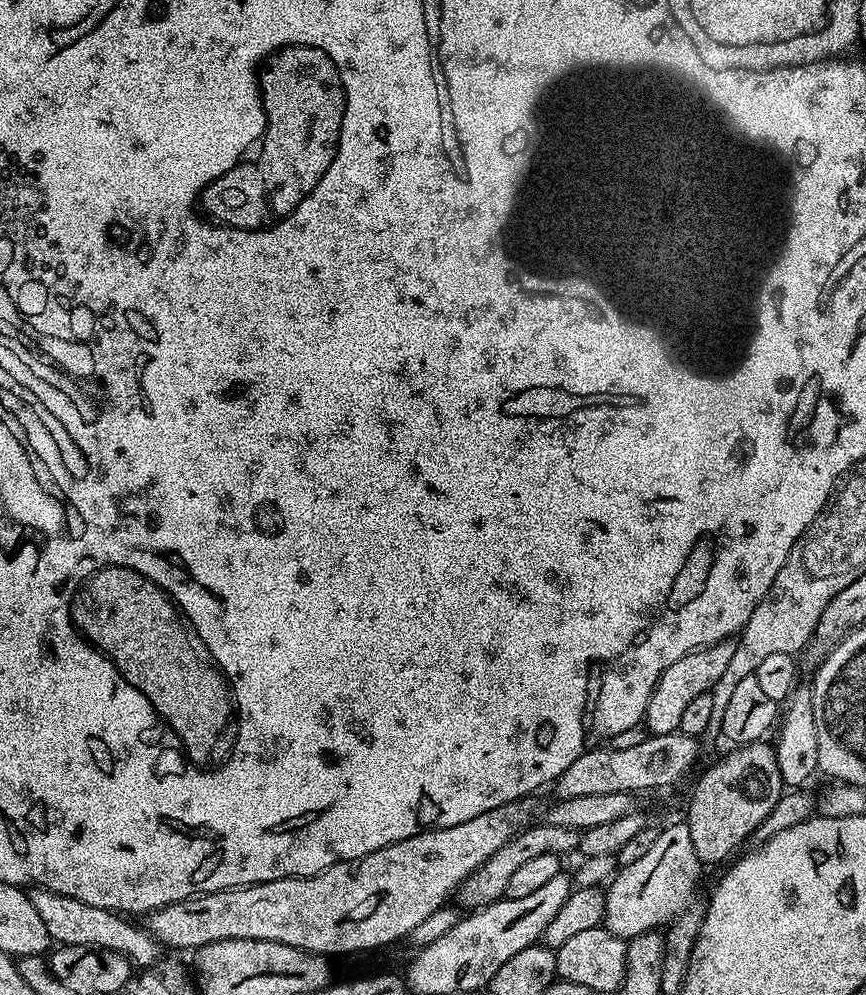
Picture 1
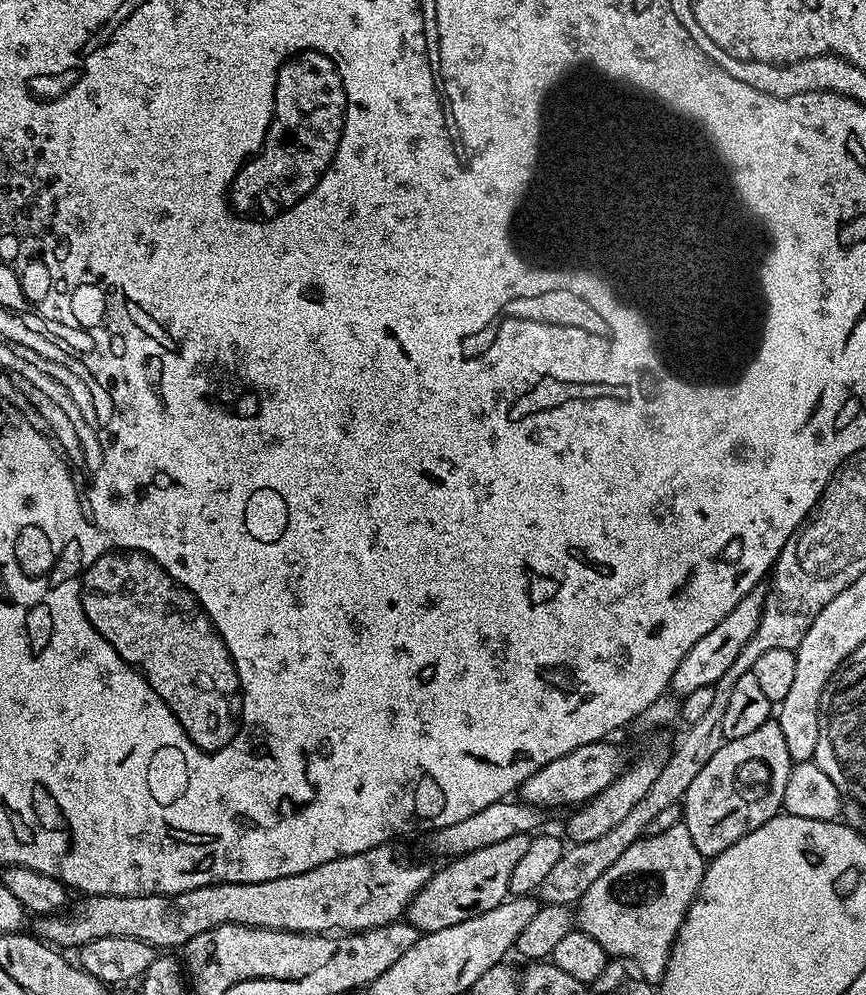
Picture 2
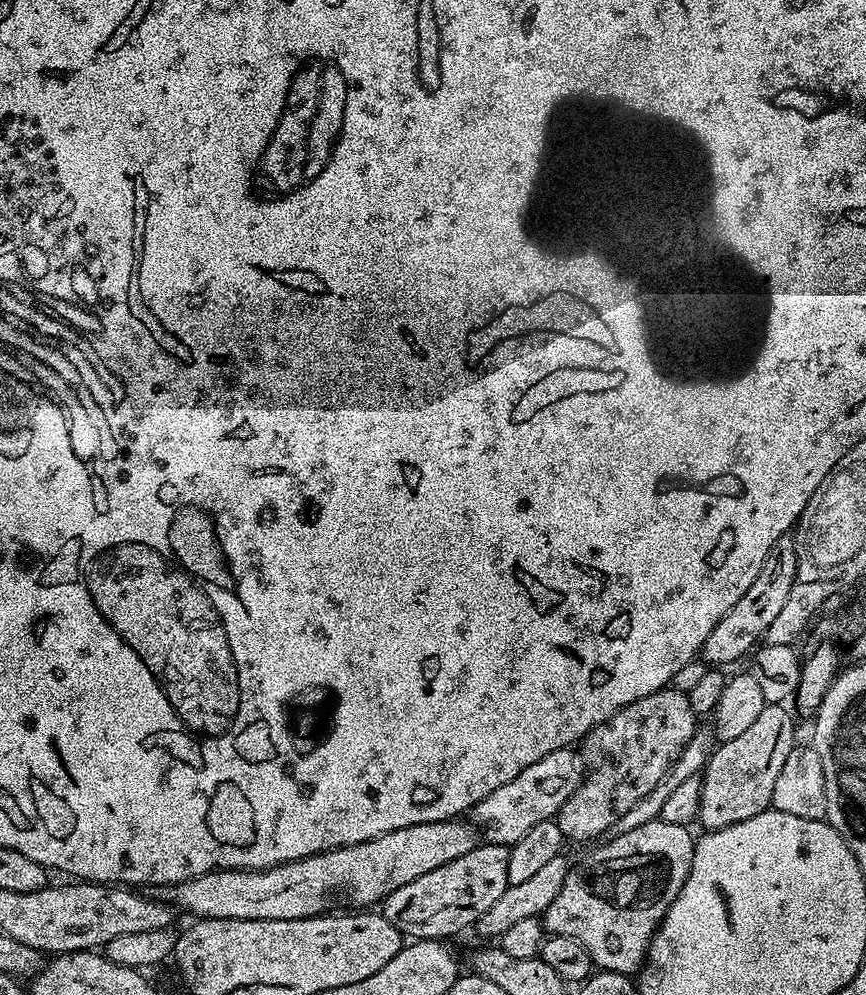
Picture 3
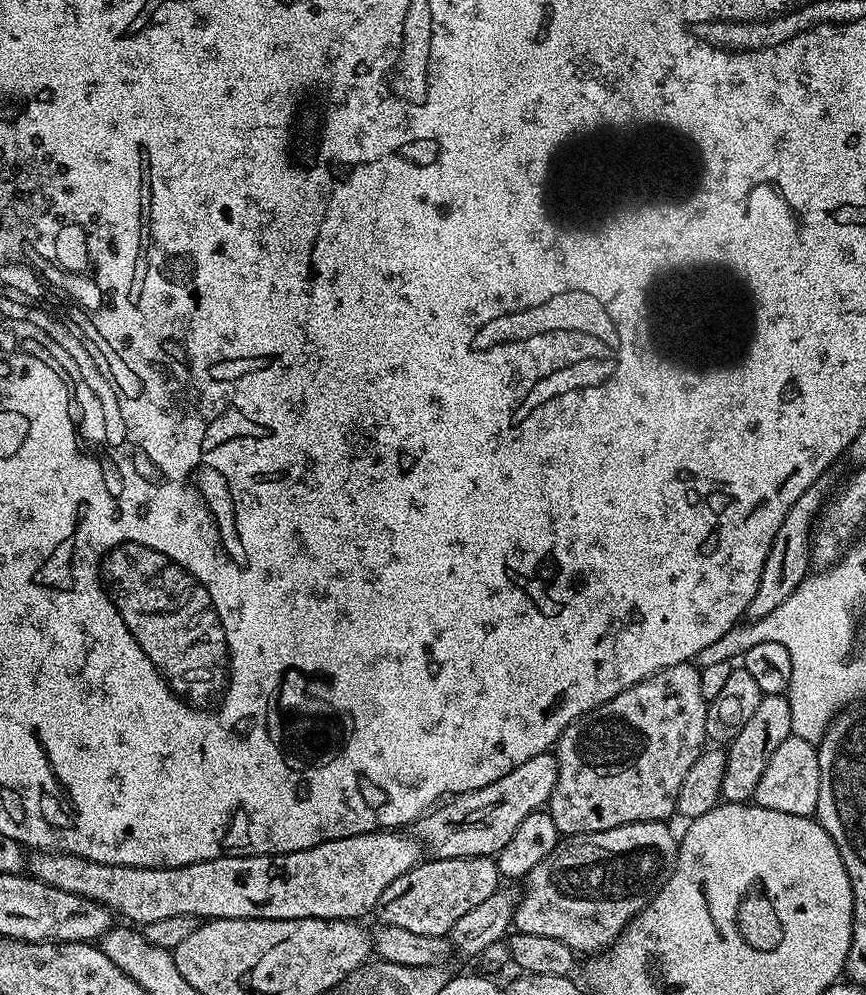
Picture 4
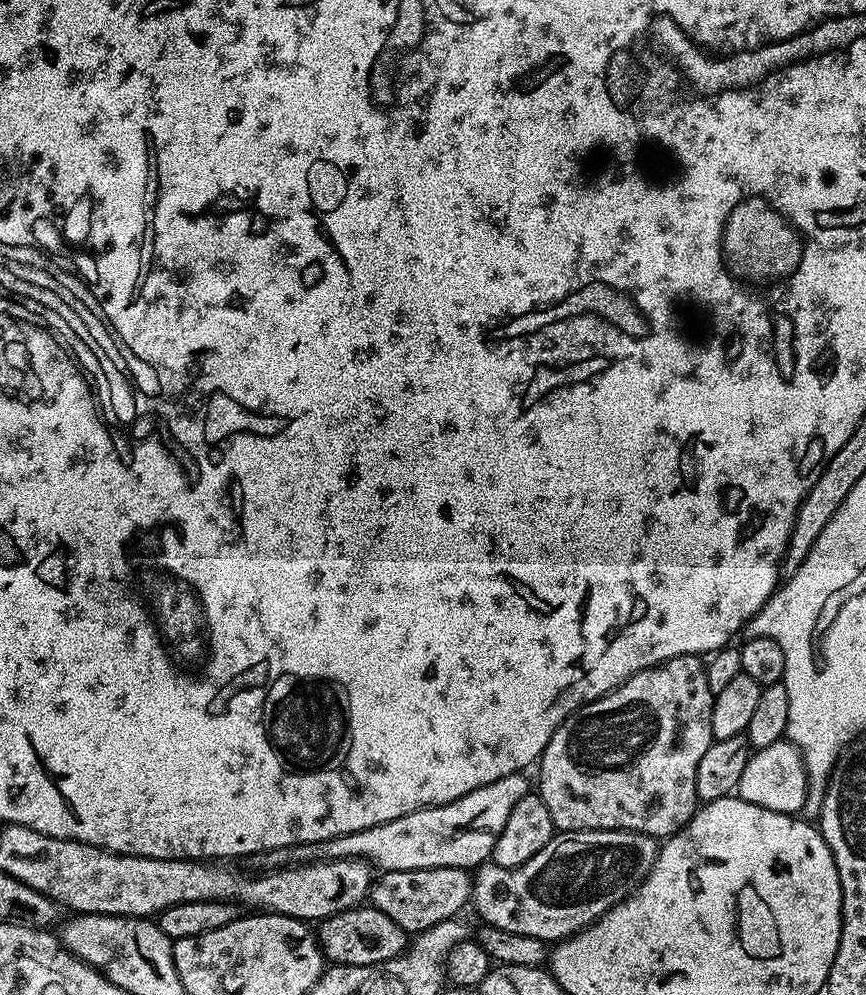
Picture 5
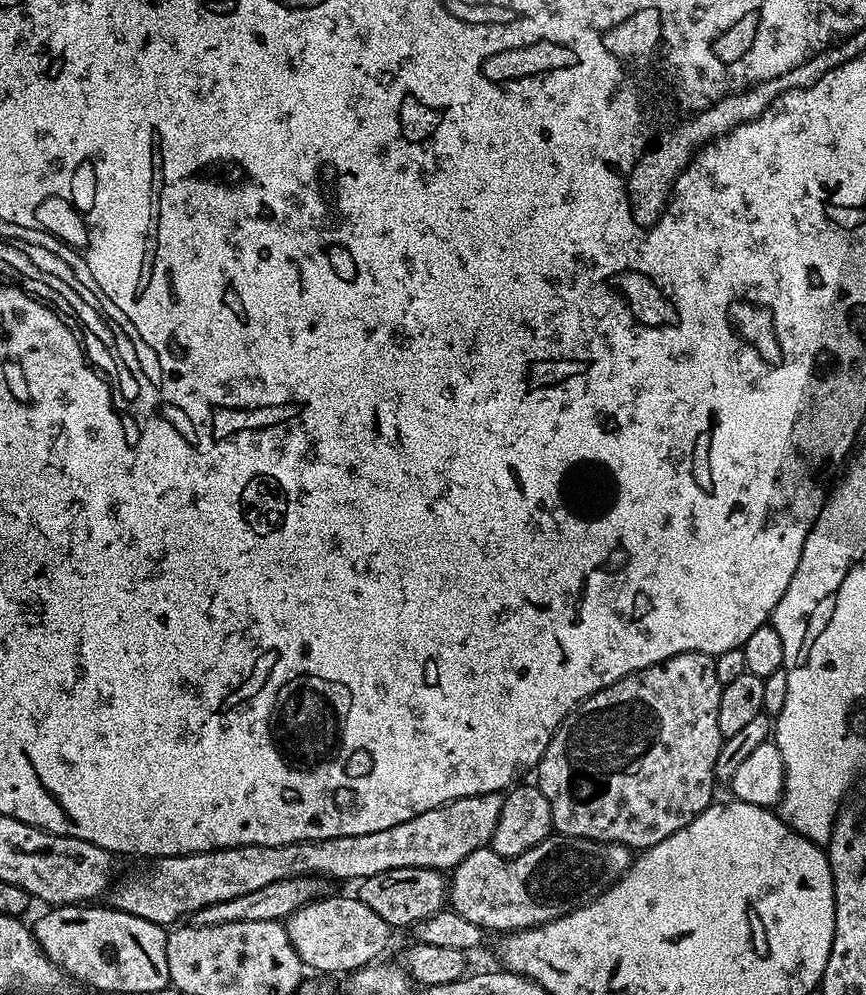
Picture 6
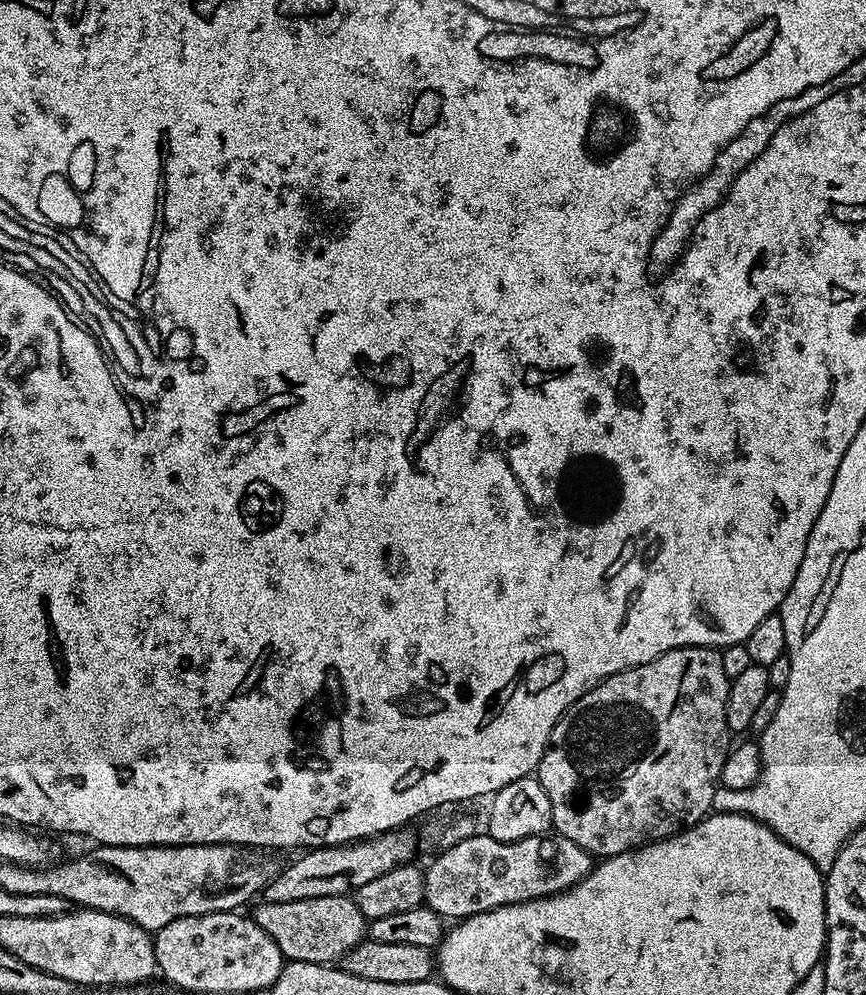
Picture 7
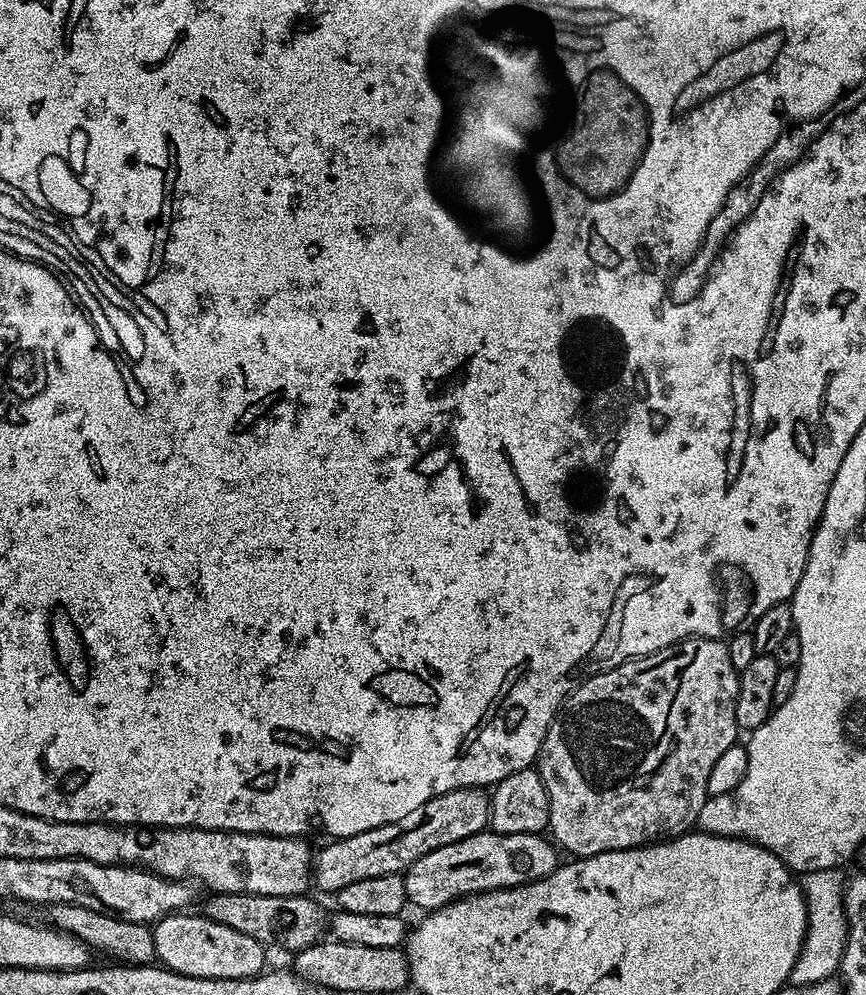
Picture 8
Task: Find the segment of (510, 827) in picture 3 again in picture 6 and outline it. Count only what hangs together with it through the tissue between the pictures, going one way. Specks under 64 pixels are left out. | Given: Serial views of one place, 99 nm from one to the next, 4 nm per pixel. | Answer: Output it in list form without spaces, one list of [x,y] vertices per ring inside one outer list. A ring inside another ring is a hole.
[[[498,792],[458,798],[440,808],[426,810],[426,814],[418,814],[418,818],[410,818],[410,822],[398,822],[398,826],[390,826],[390,830],[374,830],[374,834],[303,840],[282,846],[219,848],[216,852],[195,852],[189,856],[162,856],[158,862],[149,863],[152,864],[149,868],[132,872],[125,880],[117,879],[110,888],[110,904],[120,912],[146,918],[146,922],[172,926],[202,910],[202,906],[214,906],[216,902],[226,902],[226,898],[250,894],[250,890],[291,876],[323,876],[333,881],[359,882],[386,870],[451,870],[460,865],[466,854],[474,854],[474,850],[491,841],[494,826],[498,826],[498,814],[502,814],[503,801],[503,795]]]

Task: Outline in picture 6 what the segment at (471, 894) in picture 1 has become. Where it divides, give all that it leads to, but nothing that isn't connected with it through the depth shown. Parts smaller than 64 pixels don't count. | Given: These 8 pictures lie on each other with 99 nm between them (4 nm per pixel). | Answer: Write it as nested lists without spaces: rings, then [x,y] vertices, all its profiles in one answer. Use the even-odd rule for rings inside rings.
[[[403,868],[386,870],[382,874],[367,876],[359,881],[358,895],[378,918],[382,918],[393,929],[399,930],[406,924],[415,926],[445,907],[448,900],[448,880],[439,868]]]

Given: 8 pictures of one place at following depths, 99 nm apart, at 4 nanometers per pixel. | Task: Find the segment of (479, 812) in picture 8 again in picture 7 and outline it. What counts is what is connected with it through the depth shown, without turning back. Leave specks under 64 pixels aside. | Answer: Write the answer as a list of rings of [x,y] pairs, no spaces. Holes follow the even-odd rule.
[[[411,827],[393,828],[391,832],[380,832],[366,840],[351,844],[332,844],[329,848],[313,848],[305,851],[293,864],[283,865],[275,878],[262,893],[270,902],[298,902],[302,898],[323,896],[347,896],[358,886],[366,886],[373,878],[387,874],[399,864],[413,863],[416,856],[416,836]]]

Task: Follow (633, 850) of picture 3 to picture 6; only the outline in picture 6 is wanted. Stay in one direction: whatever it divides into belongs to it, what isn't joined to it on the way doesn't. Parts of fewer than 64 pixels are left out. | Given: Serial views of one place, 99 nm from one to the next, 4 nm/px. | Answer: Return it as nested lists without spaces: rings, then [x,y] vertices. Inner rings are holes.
[[[559,834],[549,836],[538,846],[526,850],[526,854],[513,857],[503,856],[485,846],[474,850],[474,854],[466,854],[460,865],[451,869],[448,900],[451,911],[462,914],[466,922],[479,924],[485,930],[493,928],[496,934],[519,932],[521,928],[537,928],[539,924],[557,920],[580,905],[590,903],[624,877],[633,859],[633,853],[625,844],[603,844],[597,840]]]

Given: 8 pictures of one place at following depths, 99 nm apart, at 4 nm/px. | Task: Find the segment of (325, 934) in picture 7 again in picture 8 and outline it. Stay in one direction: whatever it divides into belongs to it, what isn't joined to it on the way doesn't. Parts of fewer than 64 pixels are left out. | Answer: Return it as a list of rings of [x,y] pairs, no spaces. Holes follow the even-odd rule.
[[[221,892],[209,895],[209,900],[202,908],[202,915],[214,922],[222,922],[222,926],[230,926],[232,930],[238,930],[242,934],[250,934],[259,944],[271,946],[281,944],[289,954],[302,951],[312,944],[322,940],[326,932],[326,916],[324,920],[324,908],[316,900],[311,900],[311,895],[303,896],[267,896],[266,894],[246,894],[245,892]]]

